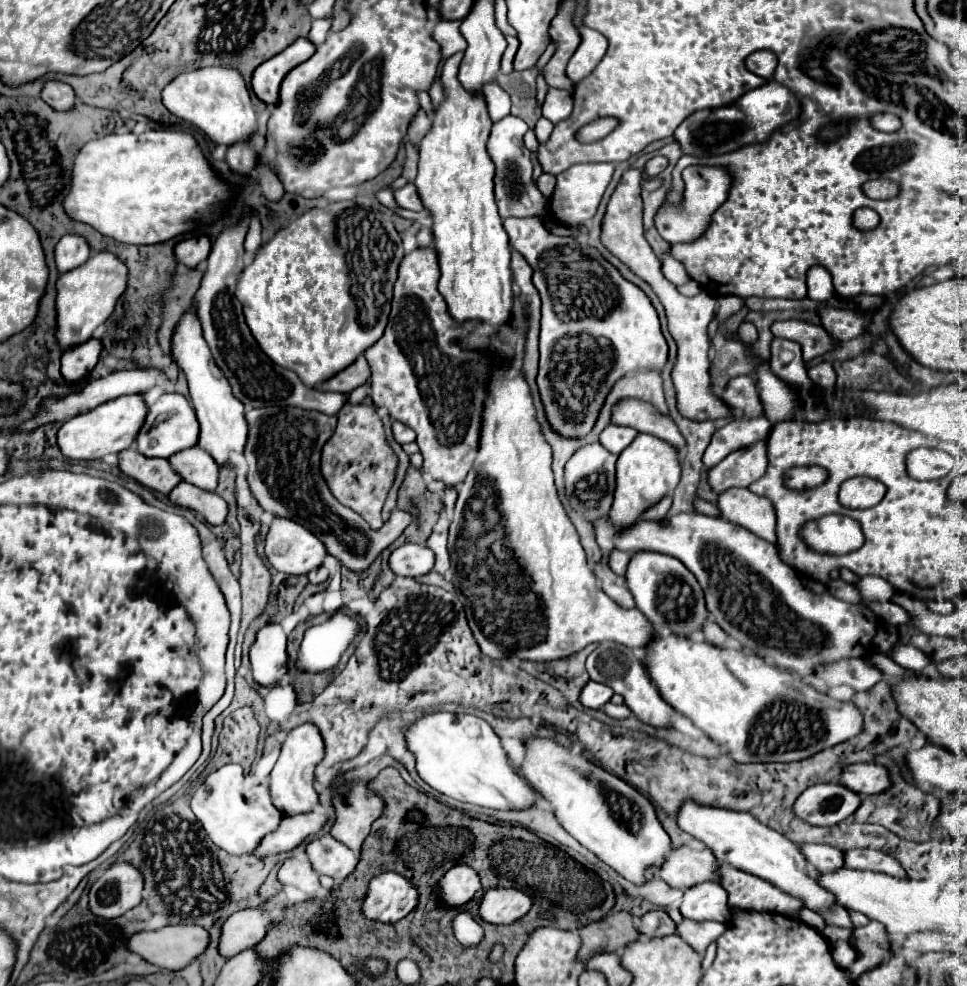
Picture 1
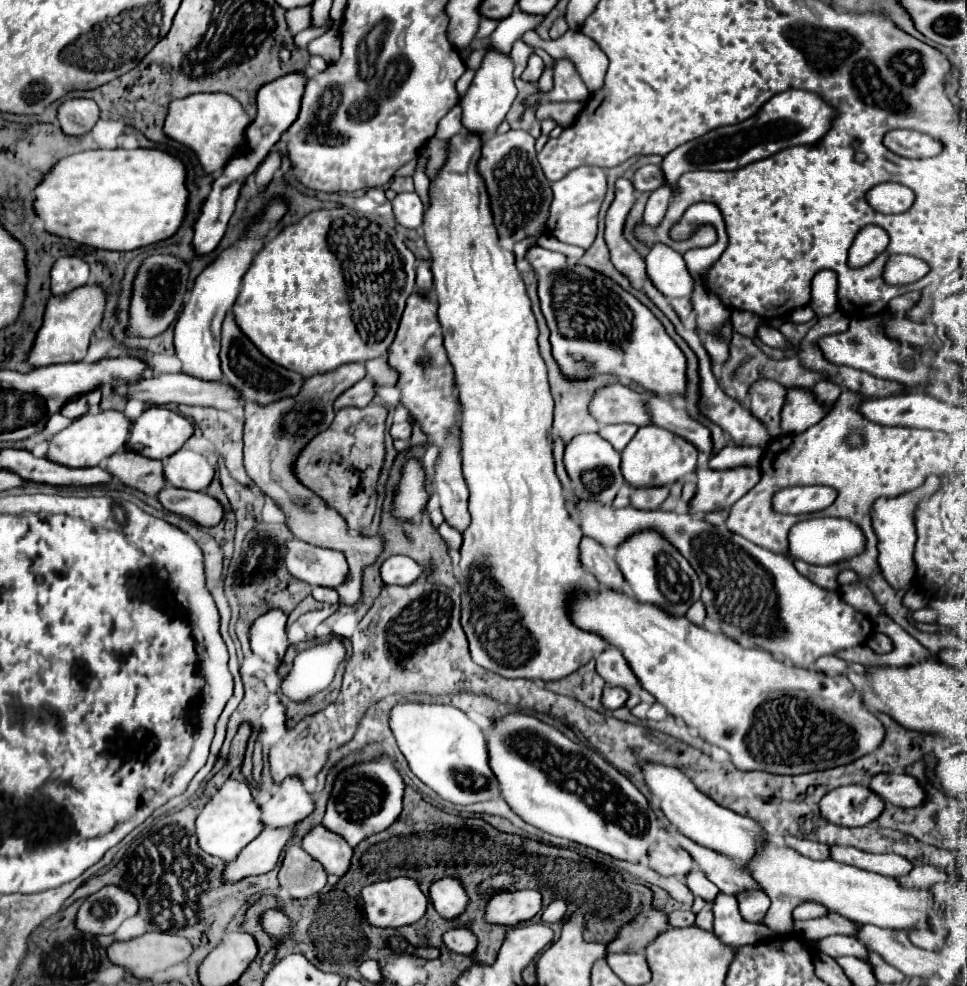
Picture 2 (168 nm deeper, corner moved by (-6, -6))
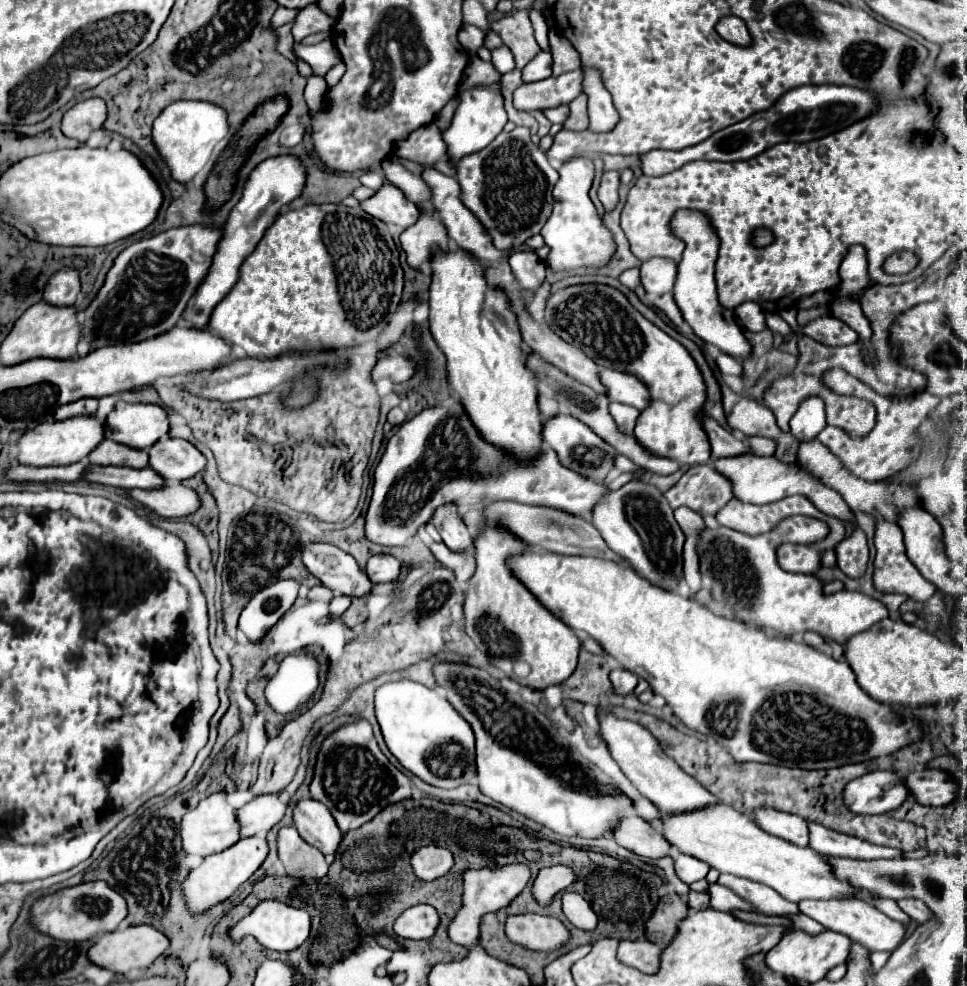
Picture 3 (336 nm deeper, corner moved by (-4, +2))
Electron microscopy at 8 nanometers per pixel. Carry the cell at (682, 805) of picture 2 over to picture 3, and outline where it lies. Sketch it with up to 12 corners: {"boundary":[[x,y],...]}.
{"boundary":[[600,714],[626,778],[662,814],[720,800],[630,720]]}

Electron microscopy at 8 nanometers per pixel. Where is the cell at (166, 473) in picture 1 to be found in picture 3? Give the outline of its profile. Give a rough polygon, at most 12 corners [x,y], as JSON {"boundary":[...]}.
{"boundary":[[104,440],[88,460],[98,466],[146,468],[148,452]]}

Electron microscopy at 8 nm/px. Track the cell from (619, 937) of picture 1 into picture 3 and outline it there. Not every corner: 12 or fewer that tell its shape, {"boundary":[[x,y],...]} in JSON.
{"boundary":[[678,894],[662,896],[644,938],[666,944],[688,908]]}

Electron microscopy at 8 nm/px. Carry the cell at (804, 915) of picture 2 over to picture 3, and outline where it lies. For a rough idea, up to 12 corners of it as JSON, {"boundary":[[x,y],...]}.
{"boundary":[[802,900],[802,914],[870,952],[894,952],[900,922],[864,900]]}

